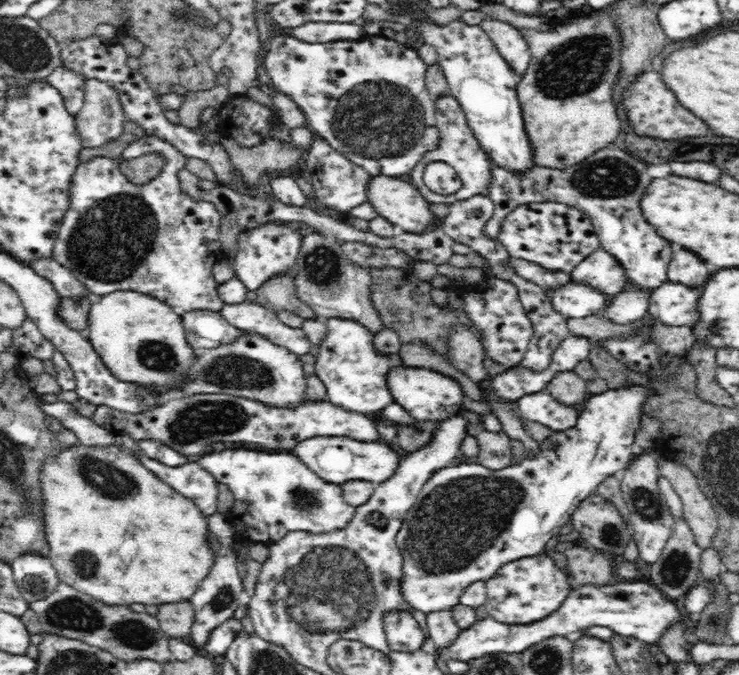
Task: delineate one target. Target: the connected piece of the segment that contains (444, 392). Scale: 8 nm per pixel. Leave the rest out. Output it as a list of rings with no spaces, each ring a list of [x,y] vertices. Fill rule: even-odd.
[[[404,364],[392,365],[389,368],[388,373],[385,374],[385,386],[388,387],[388,392],[392,395],[395,402],[401,407],[404,407],[406,412],[420,423],[428,420],[440,422],[450,418],[450,416],[455,415],[462,409],[462,398],[465,397],[460,383],[452,377],[433,371],[432,369],[412,368],[410,366],[404,366]]]

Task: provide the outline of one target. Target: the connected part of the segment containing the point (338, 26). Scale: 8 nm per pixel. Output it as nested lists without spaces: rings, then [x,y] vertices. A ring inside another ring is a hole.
[[[308,22],[298,28],[288,28],[285,34],[309,44],[328,43],[338,40],[360,40],[366,36],[365,28],[356,23]]]

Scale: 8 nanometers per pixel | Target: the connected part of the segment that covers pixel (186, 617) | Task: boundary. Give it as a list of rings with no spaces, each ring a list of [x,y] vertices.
[[[190,600],[176,604],[160,604],[156,614],[163,632],[174,639],[182,639],[191,634],[195,616],[195,606],[192,606]]]

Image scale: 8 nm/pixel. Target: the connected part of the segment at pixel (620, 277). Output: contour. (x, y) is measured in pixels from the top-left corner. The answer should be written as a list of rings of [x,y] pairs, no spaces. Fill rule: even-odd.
[[[602,248],[579,262],[570,276],[573,282],[592,287],[608,296],[627,289],[624,271],[617,260]]]

